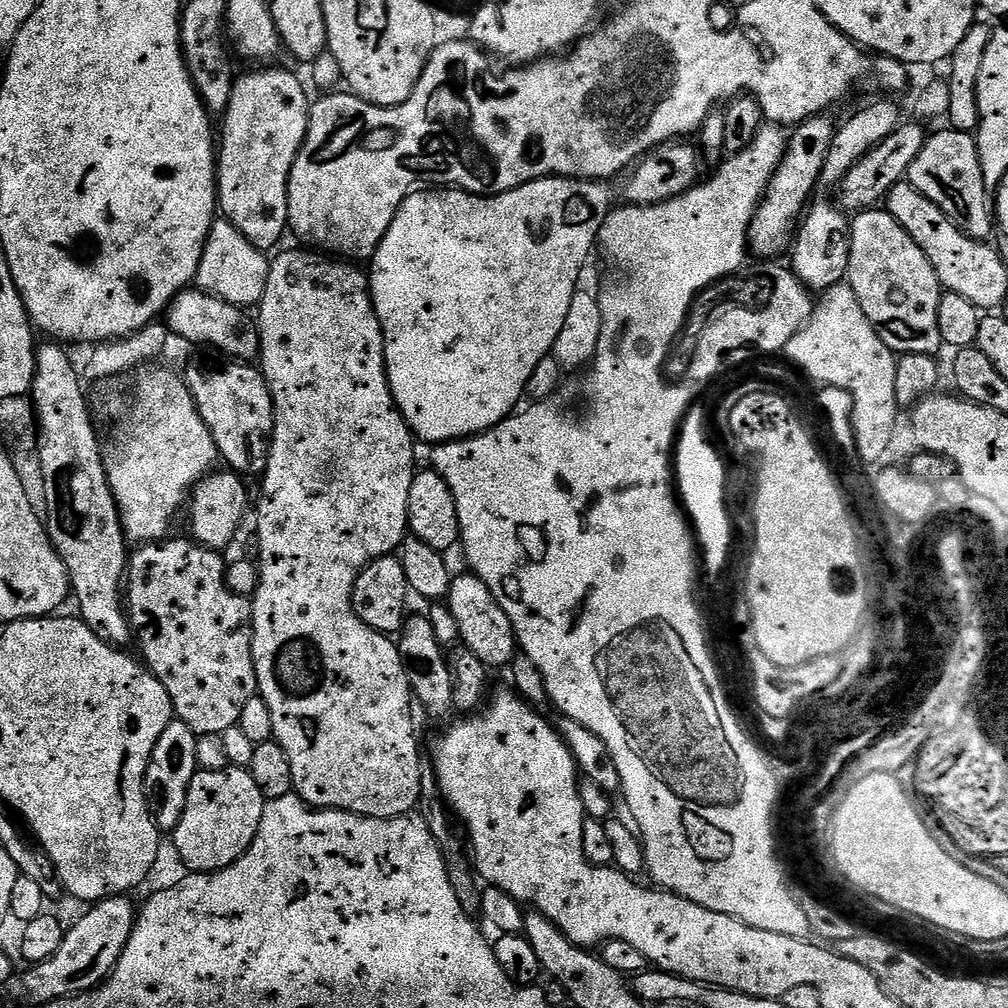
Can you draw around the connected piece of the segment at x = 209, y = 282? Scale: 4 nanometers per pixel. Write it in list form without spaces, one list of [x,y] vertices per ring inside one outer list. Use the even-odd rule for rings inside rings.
[[[218,218],[213,222],[210,234],[206,238],[206,246],[202,250],[202,262],[198,262],[198,270],[194,281],[201,292],[208,292],[218,299],[232,303],[245,310],[259,305],[262,294],[266,294],[266,278],[268,277],[269,257],[261,249],[255,248],[230,221]]]

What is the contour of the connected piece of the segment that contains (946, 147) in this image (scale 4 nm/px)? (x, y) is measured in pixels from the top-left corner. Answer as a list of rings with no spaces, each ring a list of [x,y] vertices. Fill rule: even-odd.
[[[932,132],[922,146],[922,154],[914,158],[914,166],[910,166],[906,177],[907,183],[912,184],[923,196],[930,198],[934,206],[938,206],[953,220],[970,238],[987,241],[988,235],[994,232],[994,208],[990,203],[990,190],[982,178],[980,155],[976,145],[976,137],[971,132]]]

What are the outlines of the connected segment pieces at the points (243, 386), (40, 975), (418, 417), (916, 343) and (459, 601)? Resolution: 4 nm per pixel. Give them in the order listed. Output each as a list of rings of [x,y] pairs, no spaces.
[[[212,354],[212,357],[194,357],[189,362],[188,369],[183,369],[182,375],[184,383],[188,385],[190,394],[194,398],[202,422],[206,422],[206,426],[214,438],[214,446],[219,459],[225,460],[228,463],[225,465],[241,478],[263,477],[270,458],[272,435],[276,425],[276,411],[272,405],[272,395],[268,384],[264,381],[264,373],[251,363],[241,362],[238,359],[221,358],[219,355]]]
[[[122,895],[93,903],[89,907],[92,909],[73,928],[71,925],[65,931],[62,946],[58,946],[58,954],[27,969],[29,972],[20,980],[25,998],[32,1004],[47,1006],[51,1000],[66,1000],[81,992],[91,992],[93,988],[103,984],[114,970],[130,938],[132,925],[136,923],[137,909],[132,909],[128,900],[131,899],[127,895]]]
[[[543,176],[540,180],[532,180],[497,196],[474,196],[463,190],[416,190],[402,201],[398,214],[394,214],[394,222],[390,222],[390,230],[386,230],[382,242],[376,247],[370,261],[372,273],[369,271],[366,279],[384,335],[384,373],[388,376],[396,408],[417,441],[425,440],[428,446],[435,446],[451,440],[466,440],[498,426],[521,407],[520,399],[525,399],[530,374],[534,374],[542,358],[550,355],[566,322],[566,313],[570,311],[570,298],[574,298],[581,287],[580,275],[584,272],[584,263],[592,248],[594,252],[597,247],[602,222],[617,203],[612,186],[602,180]]]
[[[887,210],[878,211],[861,211],[852,220],[852,245],[846,283],[852,287],[854,294],[858,294],[858,302],[866,318],[870,318],[882,342],[886,342],[893,352],[936,356],[939,348],[942,348],[938,330],[938,306],[942,295],[940,280],[934,274],[934,266],[930,266],[926,254],[922,254],[918,242],[914,242],[914,238],[902,230],[900,223]]]
[[[471,574],[453,575],[446,605],[458,622],[463,647],[474,650],[474,654],[478,654],[478,658],[482,658],[482,662],[488,665],[489,669],[496,670],[503,664],[504,667],[511,665],[512,659],[518,654],[516,631],[512,628],[510,618],[506,618],[506,610],[502,610],[494,594],[490,594],[486,582]]]

